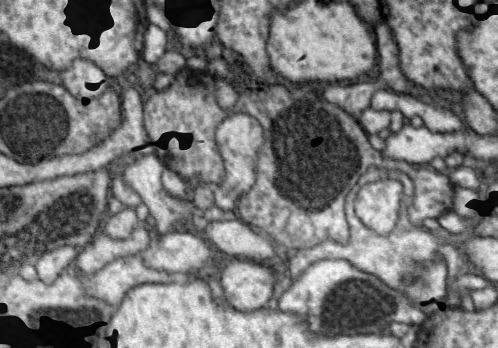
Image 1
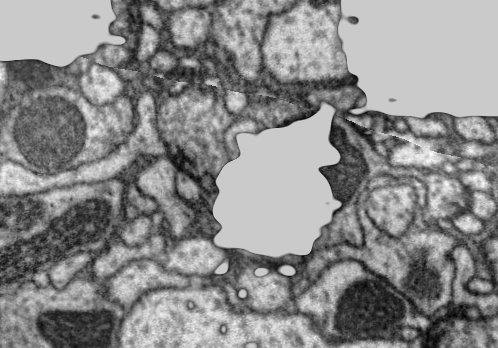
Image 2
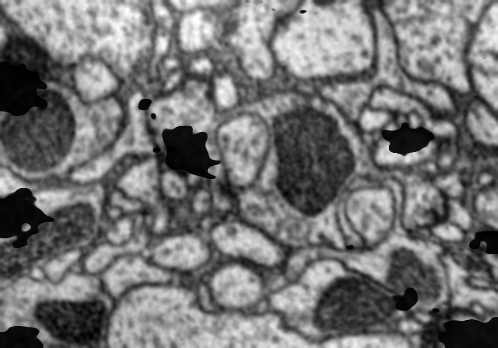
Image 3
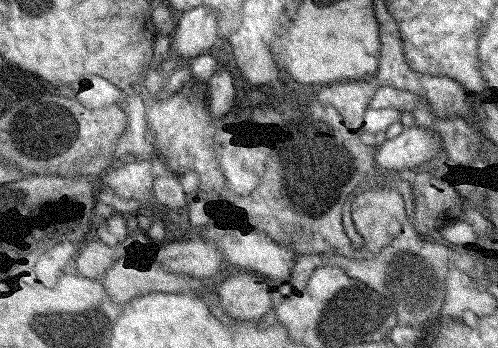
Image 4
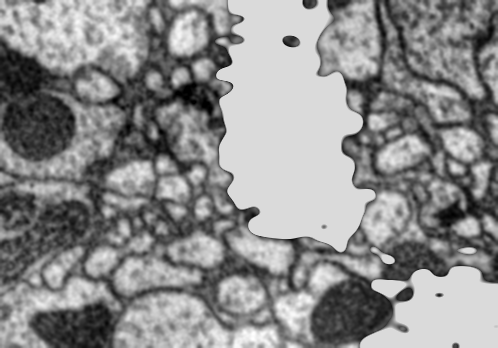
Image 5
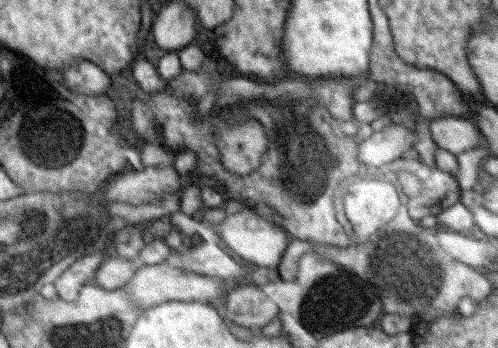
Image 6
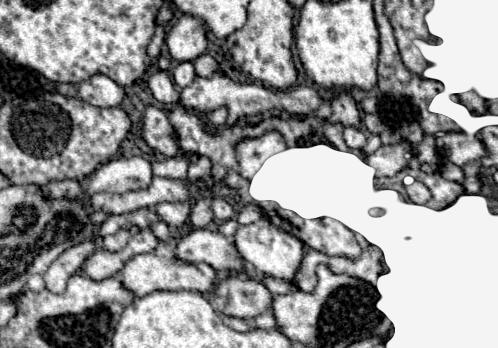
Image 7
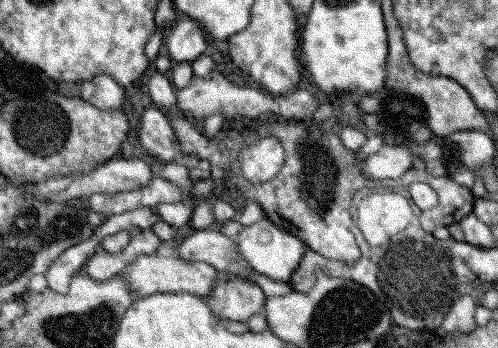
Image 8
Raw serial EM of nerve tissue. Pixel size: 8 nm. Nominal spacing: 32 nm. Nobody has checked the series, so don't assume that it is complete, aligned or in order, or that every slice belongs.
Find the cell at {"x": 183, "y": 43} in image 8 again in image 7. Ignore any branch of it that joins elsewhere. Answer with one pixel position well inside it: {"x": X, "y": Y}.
{"x": 187, "y": 42}

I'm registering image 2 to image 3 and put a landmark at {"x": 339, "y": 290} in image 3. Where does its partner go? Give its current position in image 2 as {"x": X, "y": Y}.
{"x": 355, "y": 295}

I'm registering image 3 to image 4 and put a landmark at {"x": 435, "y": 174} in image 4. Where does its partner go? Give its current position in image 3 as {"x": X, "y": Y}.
{"x": 425, "y": 177}

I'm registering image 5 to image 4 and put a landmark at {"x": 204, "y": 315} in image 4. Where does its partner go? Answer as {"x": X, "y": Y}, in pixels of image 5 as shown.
{"x": 202, "y": 309}

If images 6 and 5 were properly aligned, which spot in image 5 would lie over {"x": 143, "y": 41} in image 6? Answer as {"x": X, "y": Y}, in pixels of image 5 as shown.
{"x": 155, "y": 51}

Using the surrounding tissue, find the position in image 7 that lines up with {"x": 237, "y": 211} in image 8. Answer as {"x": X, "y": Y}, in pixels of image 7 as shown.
{"x": 236, "y": 211}

